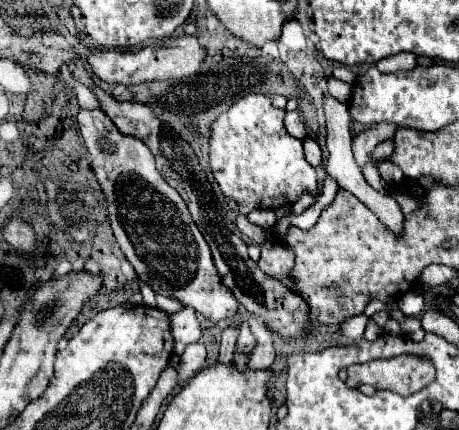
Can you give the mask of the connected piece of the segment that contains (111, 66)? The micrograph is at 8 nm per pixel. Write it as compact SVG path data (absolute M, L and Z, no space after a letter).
M180 36L180 38L168 38L160 44L148 44L136 52L116 52L116 50L100 50L94 48L88 52L88 66L90 70L104 82L110 84L142 84L150 80L180 80L188 78L198 72L200 64L204 62L206 50L198 44L194 36Z

